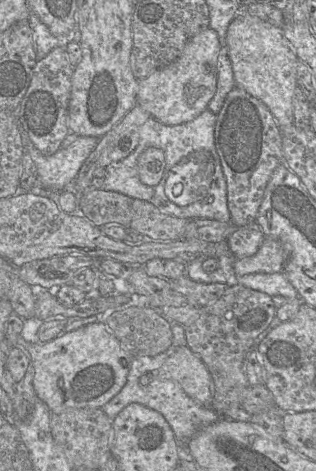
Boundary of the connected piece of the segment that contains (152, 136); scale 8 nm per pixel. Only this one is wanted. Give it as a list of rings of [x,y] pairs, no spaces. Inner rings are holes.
[[[209,109],[204,110],[194,120],[178,125],[165,125],[150,117],[140,129],[140,140],[135,150],[126,158],[107,166],[105,177],[94,176],[91,188],[150,201],[161,212],[177,218],[231,222],[226,179],[215,147],[216,119],[216,114]],[[149,147],[158,147],[165,154],[165,170],[155,187],[143,184],[138,173],[139,156]]]

